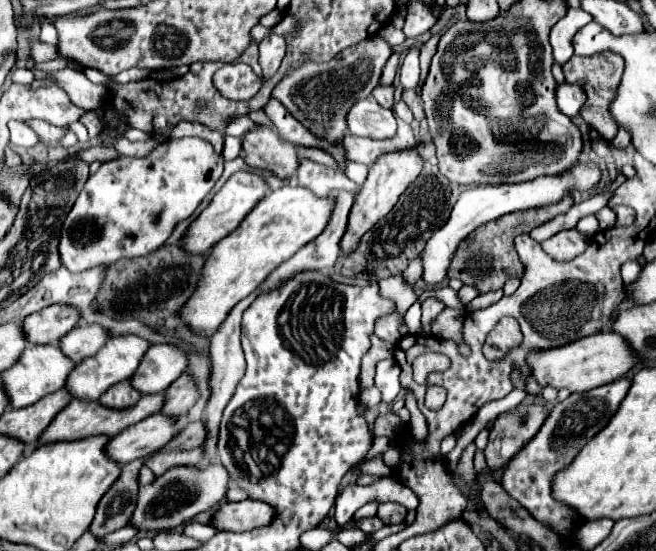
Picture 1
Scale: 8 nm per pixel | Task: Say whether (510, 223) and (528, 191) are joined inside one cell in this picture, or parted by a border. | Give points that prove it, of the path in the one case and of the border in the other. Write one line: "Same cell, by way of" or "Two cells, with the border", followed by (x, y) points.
Two cells, with the border (448, 273), (449, 266), (457, 250), (464, 245), (465, 240), (479, 226), (491, 220), (496, 220), (505, 214), (532, 209), (538, 211)

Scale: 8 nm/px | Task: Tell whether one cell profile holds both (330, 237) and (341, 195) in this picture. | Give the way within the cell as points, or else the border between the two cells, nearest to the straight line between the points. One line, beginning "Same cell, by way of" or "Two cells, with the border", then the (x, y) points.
Same cell, by way of (333, 237)

